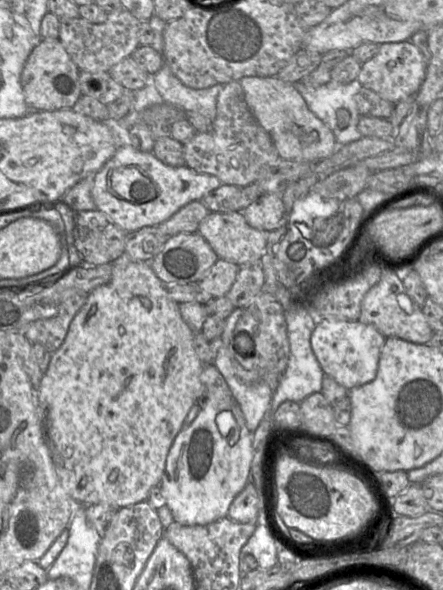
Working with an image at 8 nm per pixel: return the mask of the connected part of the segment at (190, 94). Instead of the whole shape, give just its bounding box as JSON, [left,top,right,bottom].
[153,65,225,122]

